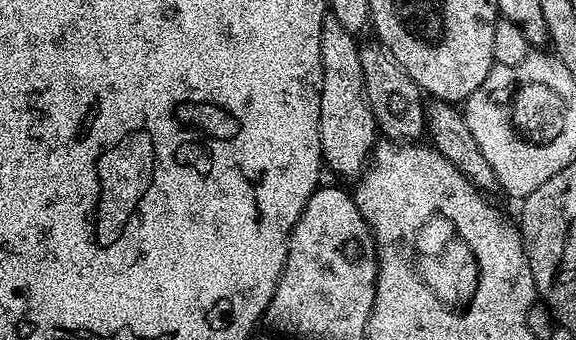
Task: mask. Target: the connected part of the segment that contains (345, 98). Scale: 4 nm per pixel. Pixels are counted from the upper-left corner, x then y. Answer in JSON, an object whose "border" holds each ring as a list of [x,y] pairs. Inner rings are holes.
{"border":[[[327,18],[321,29],[321,117],[319,136],[326,170],[354,178],[370,160],[379,130],[364,97],[364,73],[361,71],[360,44],[339,21]]]}

